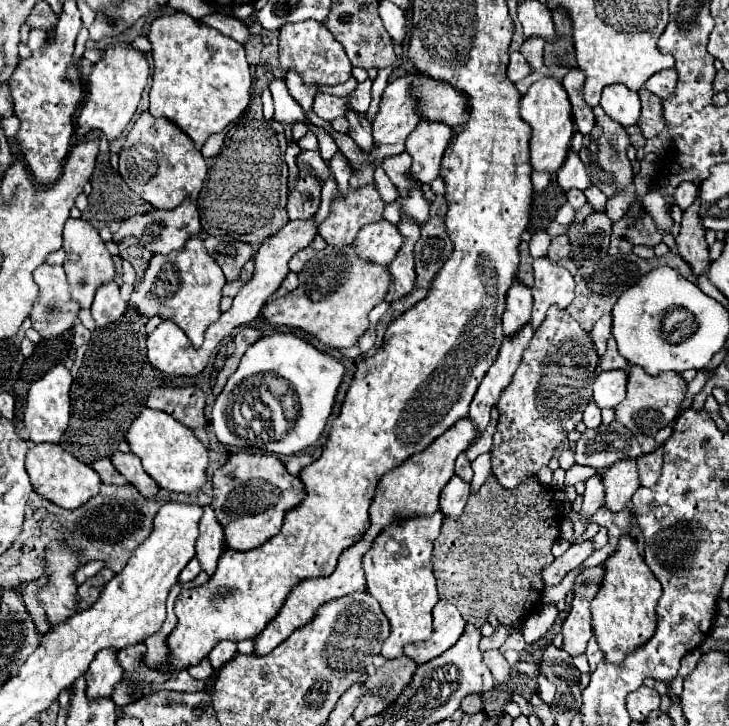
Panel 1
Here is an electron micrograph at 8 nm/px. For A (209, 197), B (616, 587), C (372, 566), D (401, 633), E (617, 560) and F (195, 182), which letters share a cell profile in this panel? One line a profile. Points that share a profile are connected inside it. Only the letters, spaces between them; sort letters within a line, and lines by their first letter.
A
B E
C D
F

